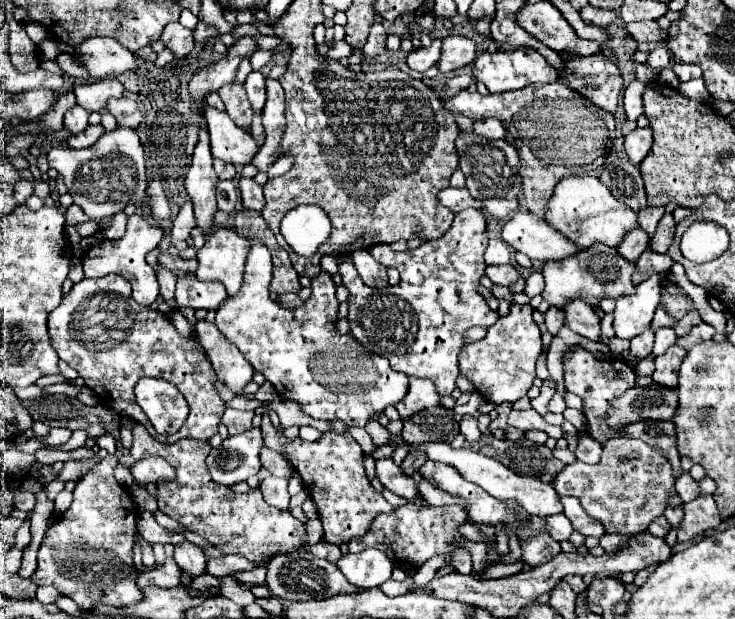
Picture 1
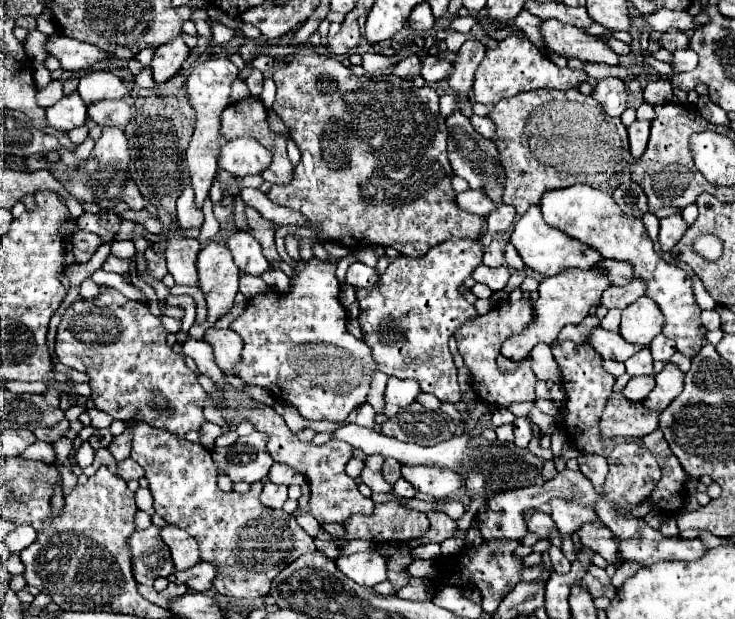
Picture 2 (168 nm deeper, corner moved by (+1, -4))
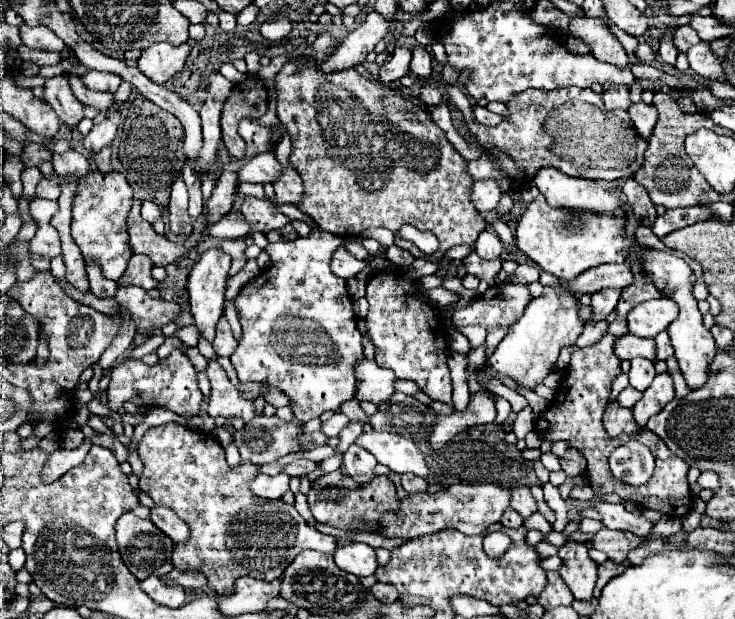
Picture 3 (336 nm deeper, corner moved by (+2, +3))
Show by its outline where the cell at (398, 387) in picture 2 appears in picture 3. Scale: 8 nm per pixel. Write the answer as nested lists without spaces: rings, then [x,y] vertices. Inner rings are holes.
[[[369,359],[357,361],[355,375],[357,375],[355,399],[359,401],[371,401],[379,405],[381,401],[387,401],[395,393],[393,385],[397,377],[393,375],[393,371],[379,367],[375,361]]]

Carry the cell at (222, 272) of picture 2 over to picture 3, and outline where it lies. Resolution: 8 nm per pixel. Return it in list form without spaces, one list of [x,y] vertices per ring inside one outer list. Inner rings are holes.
[[[209,249],[201,255],[201,259],[193,265],[191,275],[189,275],[189,285],[187,285],[187,293],[189,293],[189,307],[191,307],[191,315],[195,321],[195,327],[199,329],[199,333],[207,339],[213,341],[215,337],[215,325],[219,321],[219,317],[223,315],[223,301],[225,301],[225,283],[229,277],[229,267],[231,267],[231,257],[227,253],[223,253],[221,249]]]

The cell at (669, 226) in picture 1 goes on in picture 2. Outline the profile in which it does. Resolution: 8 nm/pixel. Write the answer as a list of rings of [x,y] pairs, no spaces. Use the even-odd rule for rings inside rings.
[[[680,214],[662,218],[660,220],[660,236],[658,236],[662,250],[672,250],[674,244],[680,240],[680,236],[686,232],[686,228],[688,228],[688,224],[682,220]]]

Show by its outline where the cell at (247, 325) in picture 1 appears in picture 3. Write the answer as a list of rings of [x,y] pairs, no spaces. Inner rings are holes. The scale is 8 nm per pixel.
[[[313,227],[311,235],[299,237],[295,241],[270,243],[265,249],[271,264],[261,271],[253,281],[241,287],[235,297],[237,315],[243,327],[243,339],[237,351],[231,355],[231,363],[237,371],[241,383],[269,383],[283,391],[293,407],[299,421],[309,421],[325,411],[335,411],[347,399],[355,397],[355,363],[363,359],[361,333],[355,325],[353,301],[347,293],[345,279],[331,273],[331,257],[343,239],[329,235],[327,231],[317,231]]]

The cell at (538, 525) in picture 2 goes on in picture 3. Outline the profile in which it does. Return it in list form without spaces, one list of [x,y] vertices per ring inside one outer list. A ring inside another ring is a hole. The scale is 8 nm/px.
[[[515,485],[513,487],[513,499],[511,499],[511,507],[521,515],[521,517],[529,517],[531,513],[537,511],[537,505],[531,497],[529,487],[525,485]]]

